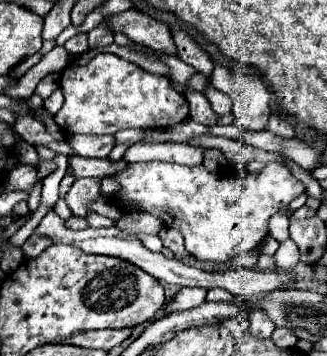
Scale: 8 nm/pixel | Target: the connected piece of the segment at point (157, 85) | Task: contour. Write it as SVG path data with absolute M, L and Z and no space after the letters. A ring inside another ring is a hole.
M98 53L86 65L68 65L60 77L64 105L54 121L66 133L108 135L118 129L164 129L190 115L188 101L164 75L154 75L114 53Z

